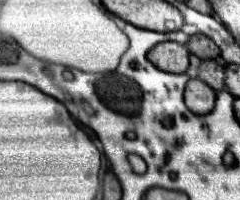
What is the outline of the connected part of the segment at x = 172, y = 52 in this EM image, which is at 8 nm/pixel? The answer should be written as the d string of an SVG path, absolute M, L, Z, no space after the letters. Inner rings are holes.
M167 41L167 43L157 43L149 53L149 61L167 73L185 73L189 67L189 51L185 45Z

